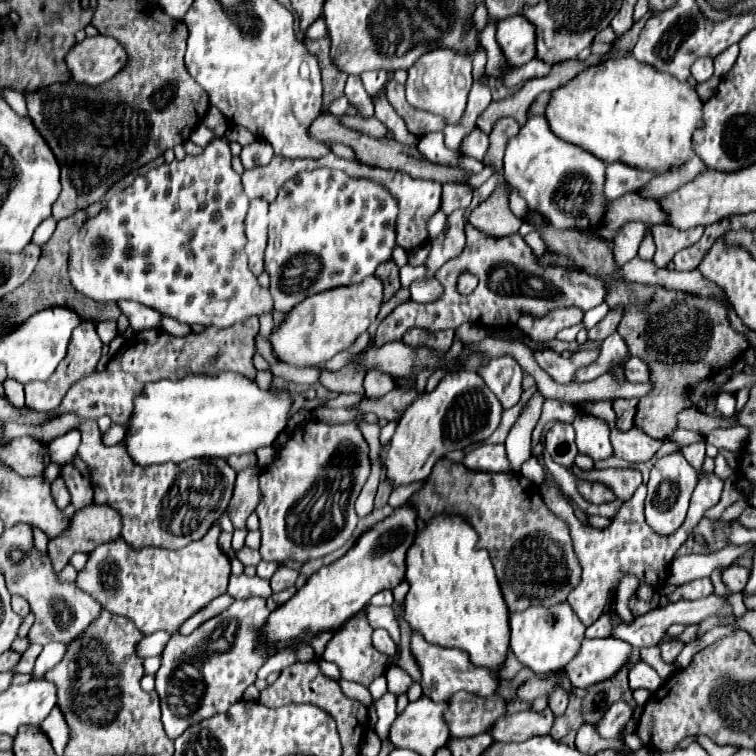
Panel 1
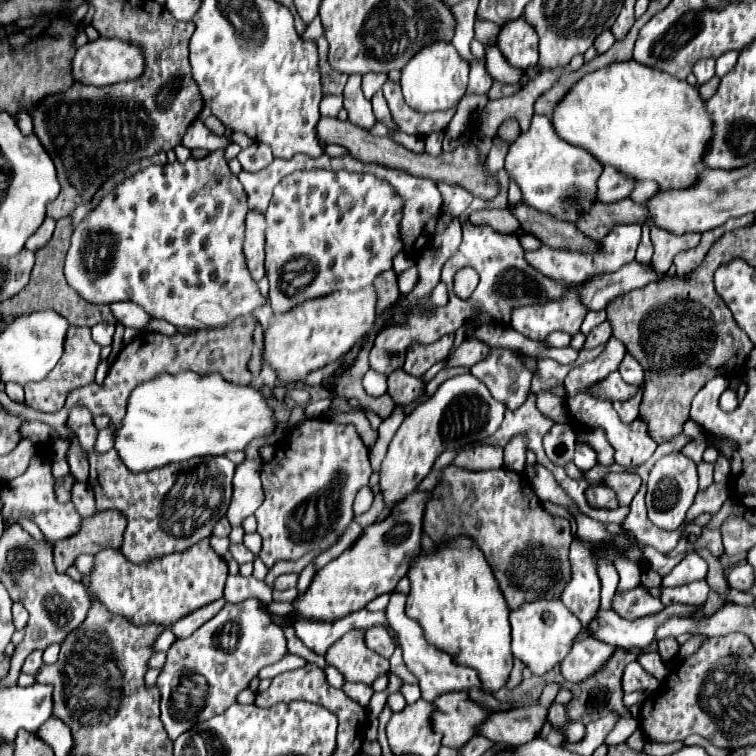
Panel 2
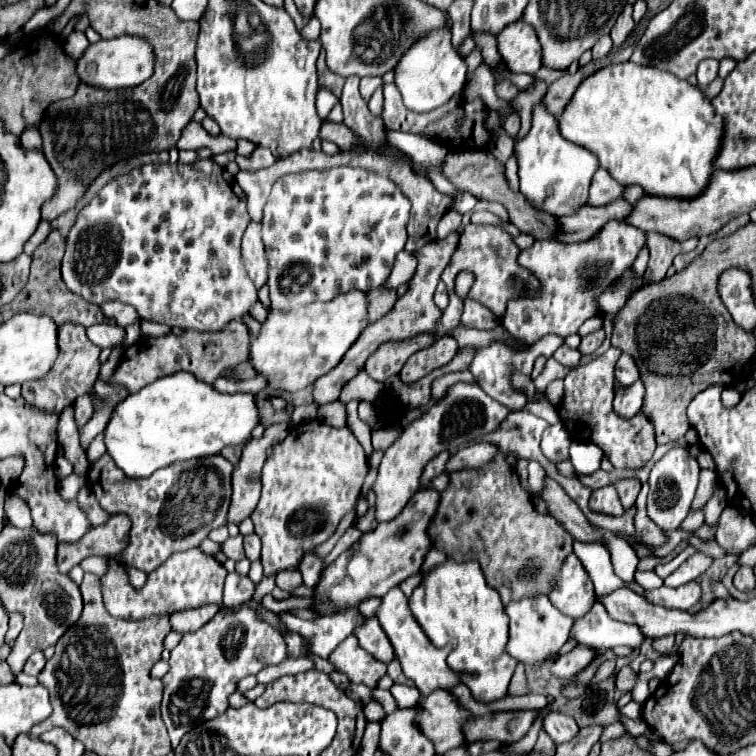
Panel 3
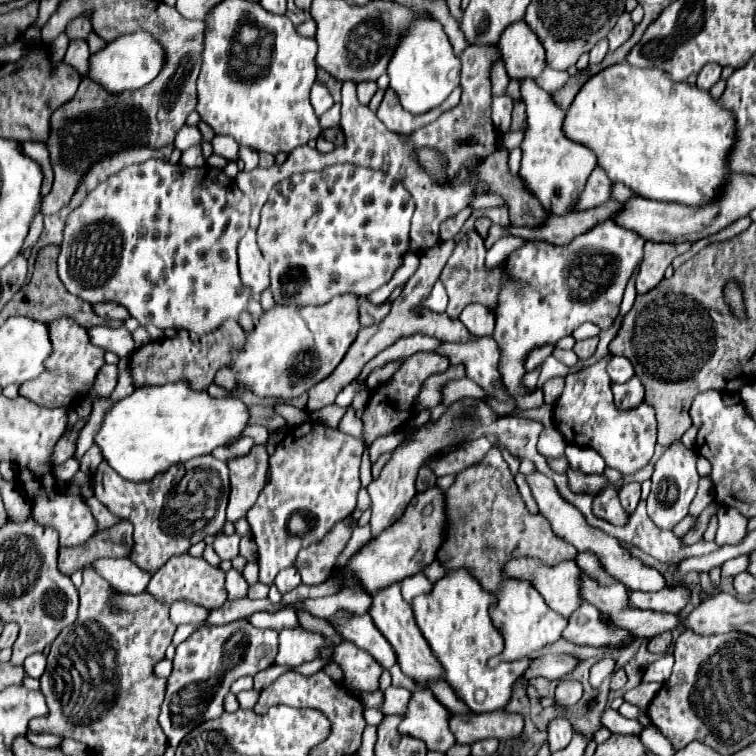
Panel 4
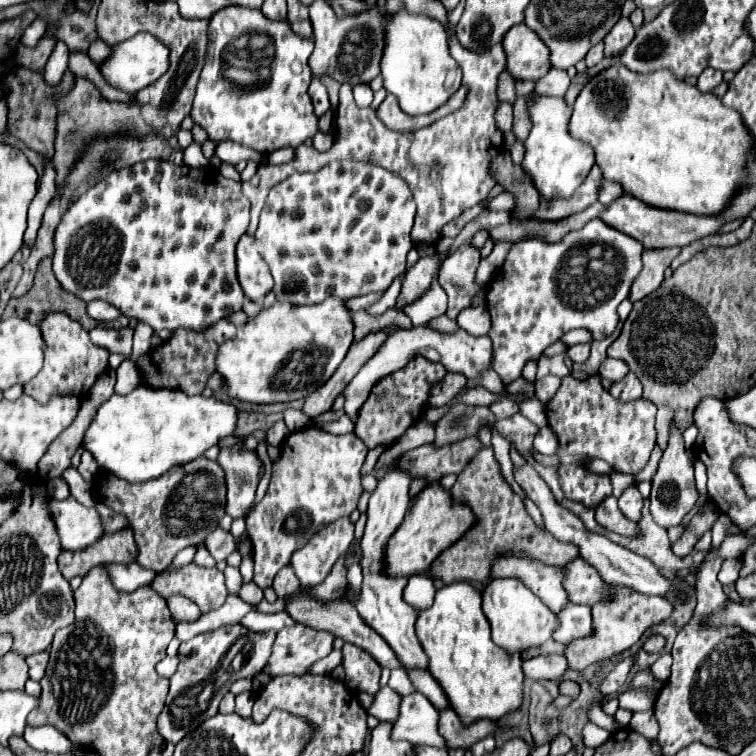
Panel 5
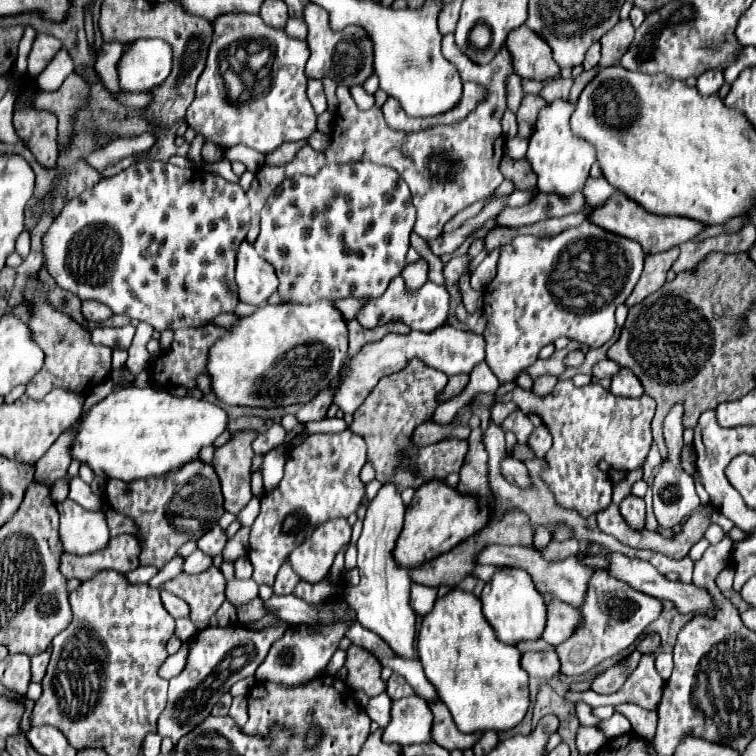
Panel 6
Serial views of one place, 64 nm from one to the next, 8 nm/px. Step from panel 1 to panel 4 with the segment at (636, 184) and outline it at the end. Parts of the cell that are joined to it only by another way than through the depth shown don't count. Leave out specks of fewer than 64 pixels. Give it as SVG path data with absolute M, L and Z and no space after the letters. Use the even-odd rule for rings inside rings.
M598 166L592 176L588 178L588 184L584 188L584 192L580 194L580 200L576 202L576 210L584 210L584 208L596 208L604 202L608 202L612 198L612 182L610 178L604 174L604 170Z

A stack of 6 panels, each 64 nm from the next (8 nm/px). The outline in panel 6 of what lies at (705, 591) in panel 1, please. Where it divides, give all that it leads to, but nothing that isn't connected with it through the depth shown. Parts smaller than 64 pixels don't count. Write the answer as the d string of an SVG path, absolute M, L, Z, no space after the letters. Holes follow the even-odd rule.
M596 570L596 576L592 578L592 592L588 592L588 604L582 604L580 608L584 608L584 628L576 632L572 640L556 646L556 654L562 662L562 674L568 676L584 674L606 658L612 658L632 646L644 628L660 618L664 610L658 598L636 592L634 588L628 588L628 584L608 578L604 570Z

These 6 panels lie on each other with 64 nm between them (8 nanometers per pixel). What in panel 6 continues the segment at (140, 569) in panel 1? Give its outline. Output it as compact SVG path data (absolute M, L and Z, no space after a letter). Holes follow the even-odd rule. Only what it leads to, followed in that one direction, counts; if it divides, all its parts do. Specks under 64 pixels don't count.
M208 568L200 574L178 574L176 578L162 584L166 592L172 592L180 598L184 598L192 608L192 620L198 629L208 627L208 618L222 606L226 600L224 588L226 580L218 568Z

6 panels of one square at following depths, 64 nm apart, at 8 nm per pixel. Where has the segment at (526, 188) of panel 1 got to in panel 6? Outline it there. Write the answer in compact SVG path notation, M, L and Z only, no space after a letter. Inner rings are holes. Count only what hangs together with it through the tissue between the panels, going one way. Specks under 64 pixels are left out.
M566 100L548 102L538 112L538 120L536 120L534 132L530 136L526 160L530 162L532 170L538 176L538 190L544 194L570 196L572 192L582 190L582 186L588 178L590 166L596 160L592 144L588 144L586 140L572 134L572 130L570 130L572 112L574 112L574 104L570 104Z

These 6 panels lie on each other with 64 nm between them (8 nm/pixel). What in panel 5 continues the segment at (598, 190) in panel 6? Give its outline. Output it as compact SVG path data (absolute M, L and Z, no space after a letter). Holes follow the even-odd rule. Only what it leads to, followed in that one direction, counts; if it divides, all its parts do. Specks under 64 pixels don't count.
M604 180L602 190L600 190L600 202L602 202L602 204L612 204L612 202L618 200L622 194L624 194L624 188L622 188L620 184Z

